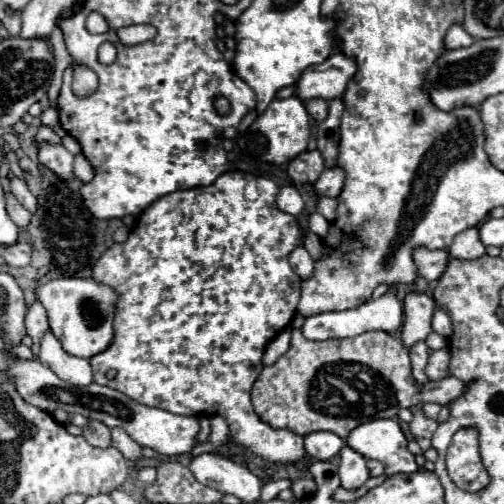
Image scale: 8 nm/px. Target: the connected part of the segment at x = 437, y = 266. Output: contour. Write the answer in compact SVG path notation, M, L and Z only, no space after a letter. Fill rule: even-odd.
M416 249L414 251L414 261L416 261L418 271L420 271L420 275L424 279L436 281L444 273L444 269L446 269L446 265L450 261L450 253L446 249L440 249L440 251Z

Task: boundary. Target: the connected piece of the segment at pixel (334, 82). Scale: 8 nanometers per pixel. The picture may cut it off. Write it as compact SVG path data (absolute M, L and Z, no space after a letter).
M330 55L326 61L312 65L302 71L300 79L296 81L296 97L302 101L320 97L320 99L334 99L342 97L348 81L356 73L356 63L342 55Z

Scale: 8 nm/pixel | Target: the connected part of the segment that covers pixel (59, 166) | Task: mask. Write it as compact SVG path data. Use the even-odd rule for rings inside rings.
M48 141L38 143L38 161L52 169L58 177L72 177L72 159L74 155L64 149L64 145L50 145Z

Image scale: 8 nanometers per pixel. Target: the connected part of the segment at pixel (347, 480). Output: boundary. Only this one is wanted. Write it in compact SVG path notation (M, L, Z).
M348 445L340 453L338 473L340 473L340 481L342 481L344 489L356 489L370 477L368 467L366 467L366 459Z

